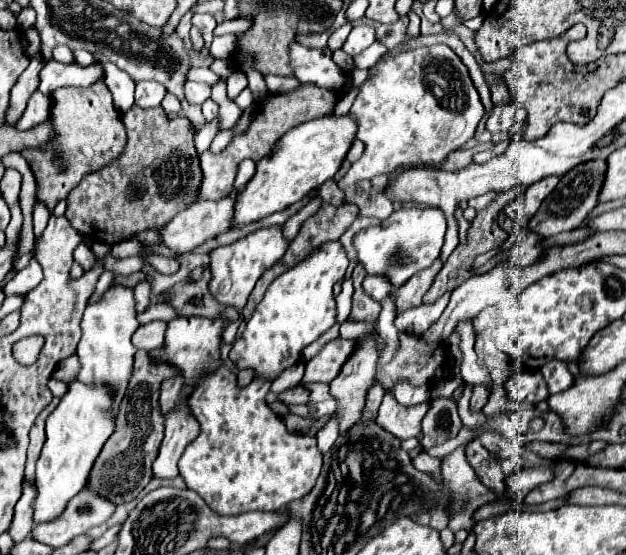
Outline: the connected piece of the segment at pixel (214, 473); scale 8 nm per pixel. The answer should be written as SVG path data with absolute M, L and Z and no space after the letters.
M220 364L220 368L206 376L190 394L188 404L190 412L200 422L200 436L186 446L178 468L180 476L186 480L186 486L202 496L202 500L220 516L236 516L252 510L260 512L276 512L286 508L290 502L304 498L322 468L322 456L318 452L316 440L292 434L286 430L280 416L276 416L270 406L266 404L266 394L270 392L270 382L266 380L252 380L250 386L238 388L236 376Z

